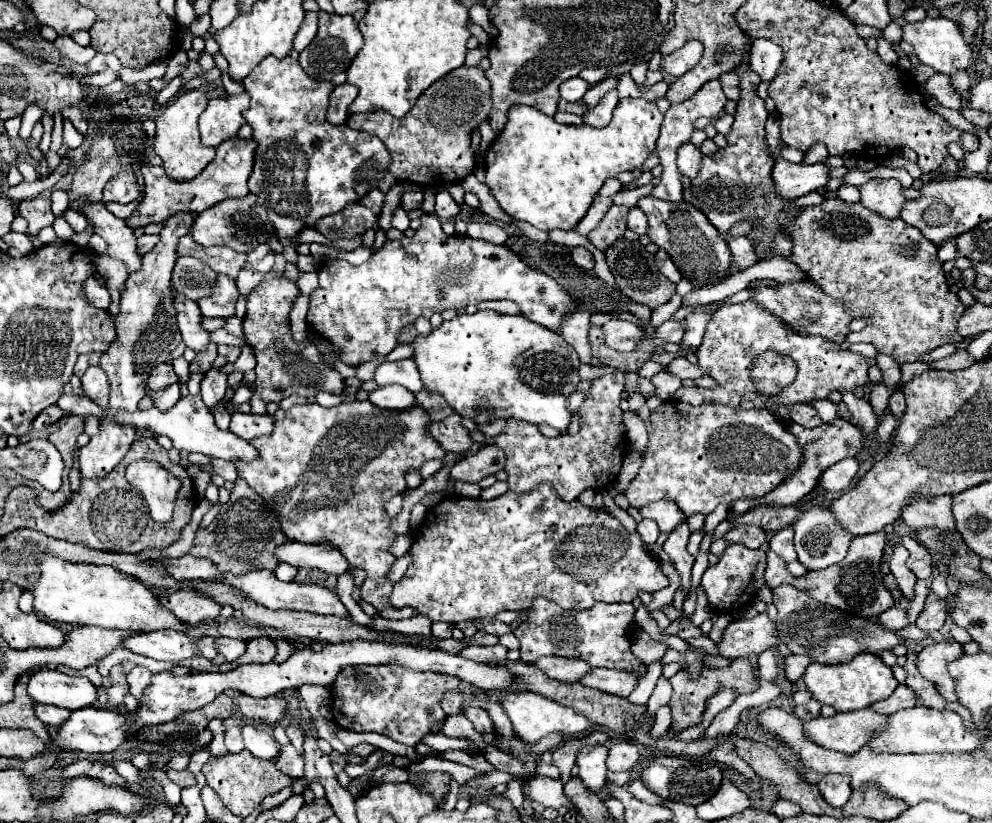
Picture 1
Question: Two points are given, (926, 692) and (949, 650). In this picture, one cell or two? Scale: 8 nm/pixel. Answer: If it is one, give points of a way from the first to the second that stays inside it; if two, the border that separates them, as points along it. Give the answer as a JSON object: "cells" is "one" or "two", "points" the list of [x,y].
{"cells":"two","points":[[917,654],[917,664],[920,673],[936,686],[938,693],[946,701],[956,702],[957,700]]}

